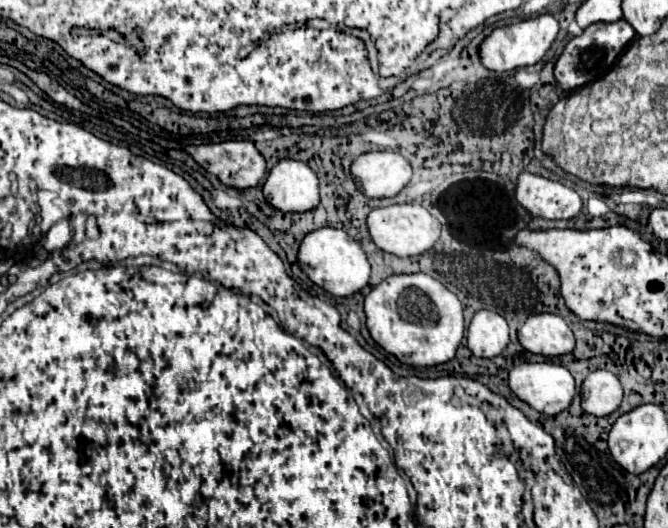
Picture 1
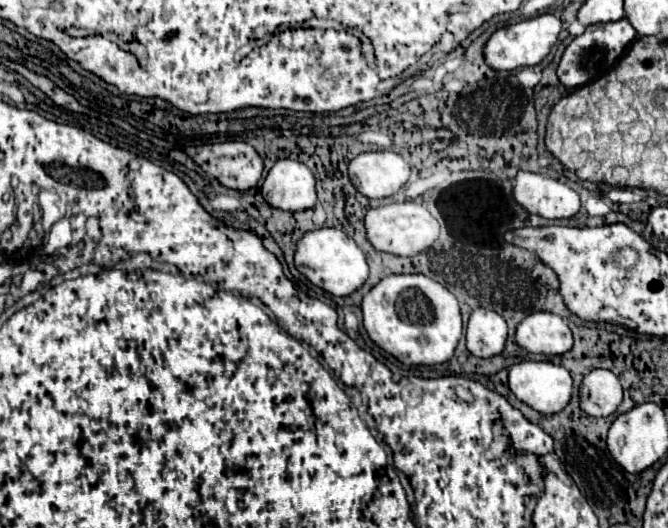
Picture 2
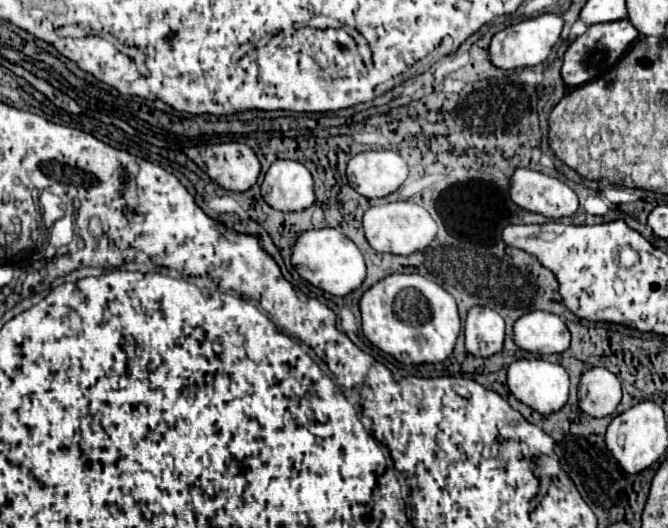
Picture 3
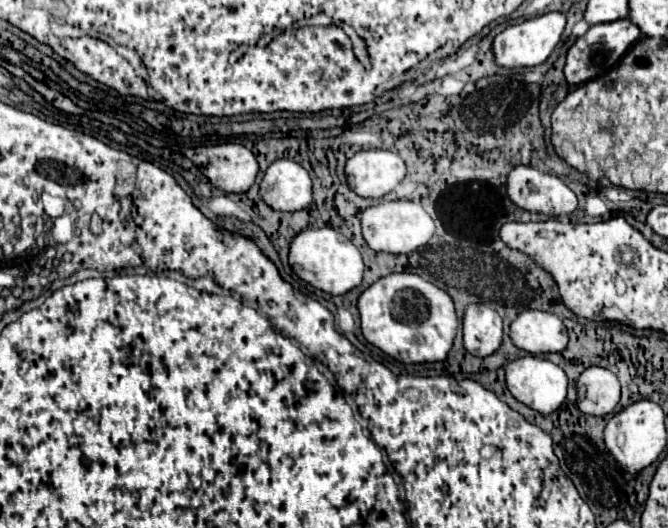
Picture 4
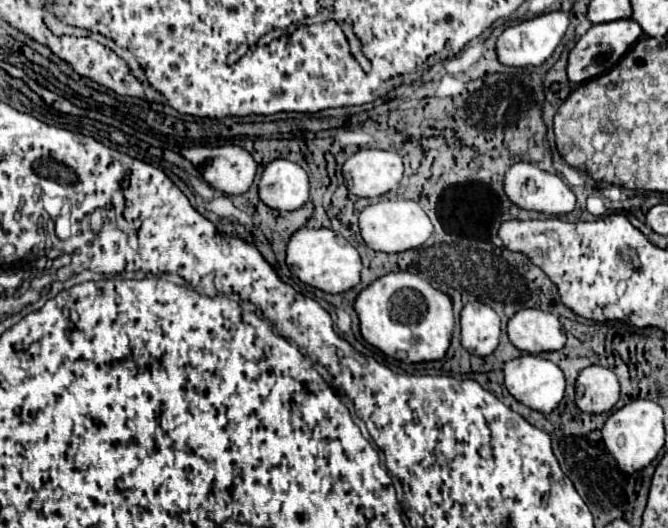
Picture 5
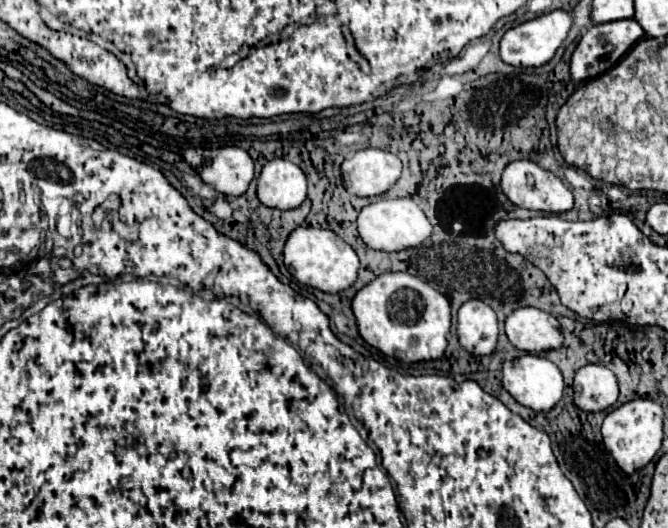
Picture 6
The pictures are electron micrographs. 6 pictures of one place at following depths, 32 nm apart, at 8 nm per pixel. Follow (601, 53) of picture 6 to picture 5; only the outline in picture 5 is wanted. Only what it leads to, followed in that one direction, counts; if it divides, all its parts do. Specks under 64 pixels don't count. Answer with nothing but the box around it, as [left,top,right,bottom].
[568,20,642,84]

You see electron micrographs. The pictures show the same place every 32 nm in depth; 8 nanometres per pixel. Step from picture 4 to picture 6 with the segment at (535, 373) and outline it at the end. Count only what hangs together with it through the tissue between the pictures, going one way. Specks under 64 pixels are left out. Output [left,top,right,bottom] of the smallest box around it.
[502,354,564,412]

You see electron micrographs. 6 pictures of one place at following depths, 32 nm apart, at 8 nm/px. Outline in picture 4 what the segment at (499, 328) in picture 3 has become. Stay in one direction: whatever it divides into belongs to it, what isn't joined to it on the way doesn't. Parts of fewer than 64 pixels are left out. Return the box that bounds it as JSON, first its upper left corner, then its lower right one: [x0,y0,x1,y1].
[462,304,502,356]

